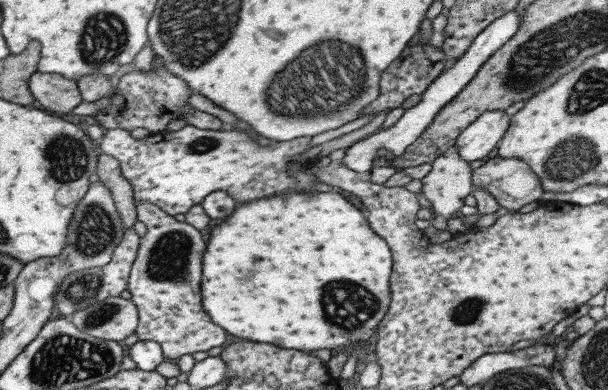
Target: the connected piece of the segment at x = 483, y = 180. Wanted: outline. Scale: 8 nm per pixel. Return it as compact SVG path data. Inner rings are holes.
M494 156L473 170L470 178L472 189L482 189L490 193L498 203L498 207L510 211L515 211L531 201L539 200L544 192L539 178L532 172L532 169L517 158Z

